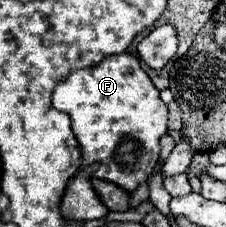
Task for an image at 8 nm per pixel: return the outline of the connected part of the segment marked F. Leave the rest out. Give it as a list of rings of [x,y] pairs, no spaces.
[[[129,52],[113,54],[101,60],[97,66],[79,68],[69,72],[53,92],[53,106],[71,116],[71,128],[81,144],[83,169],[93,163],[99,164],[93,178],[119,184],[123,190],[133,192],[143,180],[147,180],[159,160],[159,140],[167,134],[167,104],[159,98],[159,90],[141,68],[141,60]]]

